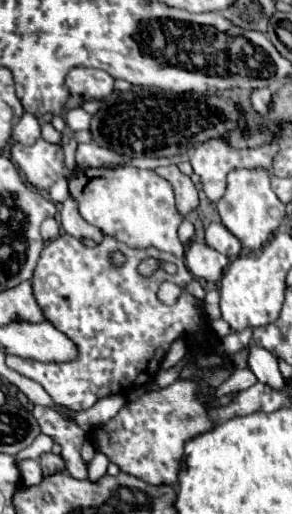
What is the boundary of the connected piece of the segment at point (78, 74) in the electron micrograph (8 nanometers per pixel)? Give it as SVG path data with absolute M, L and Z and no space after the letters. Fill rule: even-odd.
M75 67L67 73L65 85L73 95L83 95L85 99L103 99L111 95L115 79L103 69Z

